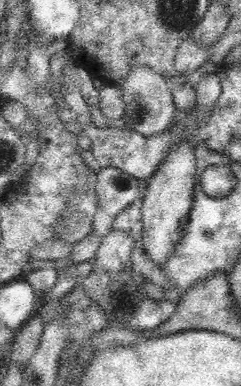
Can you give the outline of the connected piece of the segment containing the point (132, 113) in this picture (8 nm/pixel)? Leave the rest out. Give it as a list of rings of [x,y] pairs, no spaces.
[[[138,66],[134,70],[130,70],[130,74],[124,78],[124,84],[119,86],[125,111],[120,120],[126,123],[129,130],[149,137],[161,134],[177,123],[180,112],[176,109],[169,84],[170,81],[154,70],[149,70],[148,67]]]

